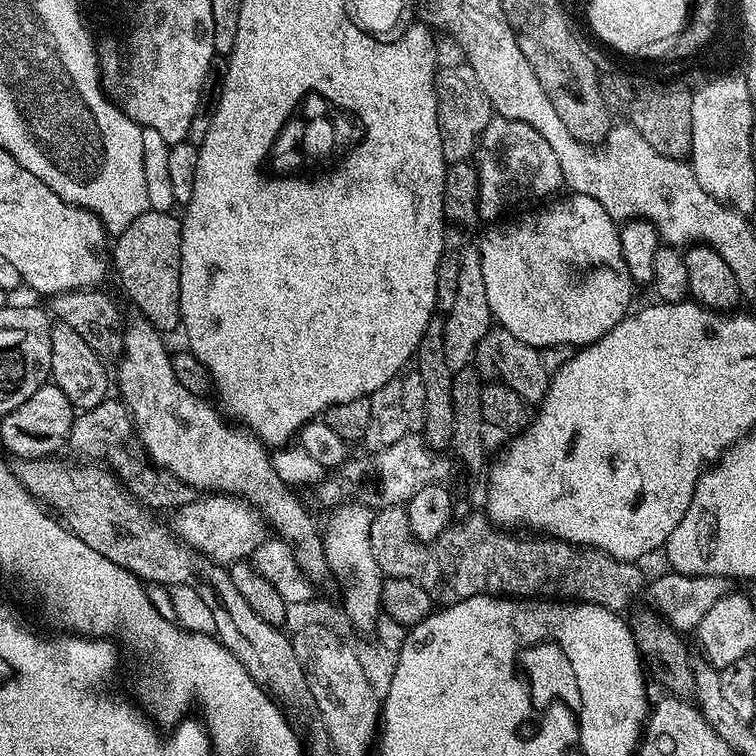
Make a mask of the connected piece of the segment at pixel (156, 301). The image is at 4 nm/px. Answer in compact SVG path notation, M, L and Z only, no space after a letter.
M143 212L126 230L122 230L115 237L110 248L110 264L114 269L114 276L120 279L126 295L132 299L143 319L149 320L157 332L169 334L181 327L180 323L180 263L182 262L182 230L180 220L172 212Z

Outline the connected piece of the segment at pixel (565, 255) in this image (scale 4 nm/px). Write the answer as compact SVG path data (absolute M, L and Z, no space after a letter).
M568 194L565 200L555 200L547 205L545 212L528 212L517 220L504 218L485 227L488 229L484 237L478 241L482 282L486 282L486 298L490 301L493 321L510 330L514 338L541 350L567 344L579 350L614 330L614 326L629 315L634 281L622 258L617 221L612 220L594 198Z

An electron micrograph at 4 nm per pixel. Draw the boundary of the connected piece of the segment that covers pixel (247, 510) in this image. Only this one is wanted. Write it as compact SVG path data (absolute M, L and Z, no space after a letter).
M200 494L194 502L190 502L175 509L171 513L170 528L175 535L179 536L185 544L189 544L196 552L201 552L206 558L210 558L216 564L231 566L247 561L262 546L264 540L269 539L270 529L266 523L265 517L261 516L251 504L235 496L226 496L223 494Z

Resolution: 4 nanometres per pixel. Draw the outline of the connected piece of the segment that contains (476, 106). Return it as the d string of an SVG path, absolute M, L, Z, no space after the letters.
M467 62L441 67L436 74L436 97L438 98L438 122L442 134L442 154L448 164L468 160L475 153L482 130L493 118L492 103L478 82L478 74Z

